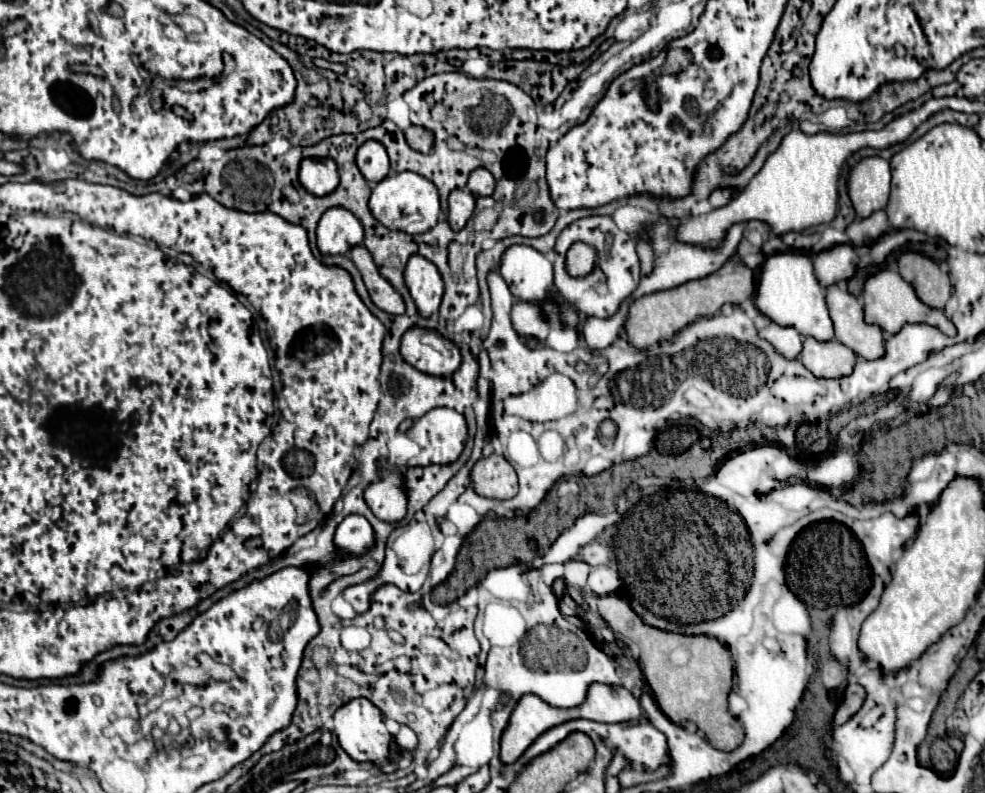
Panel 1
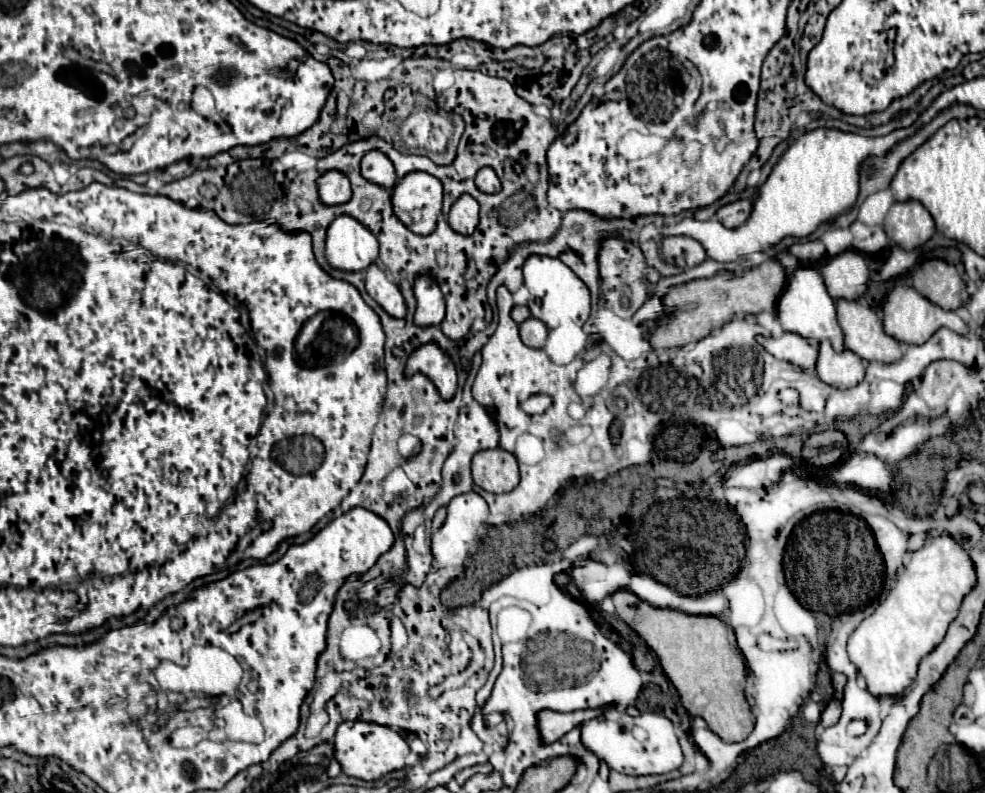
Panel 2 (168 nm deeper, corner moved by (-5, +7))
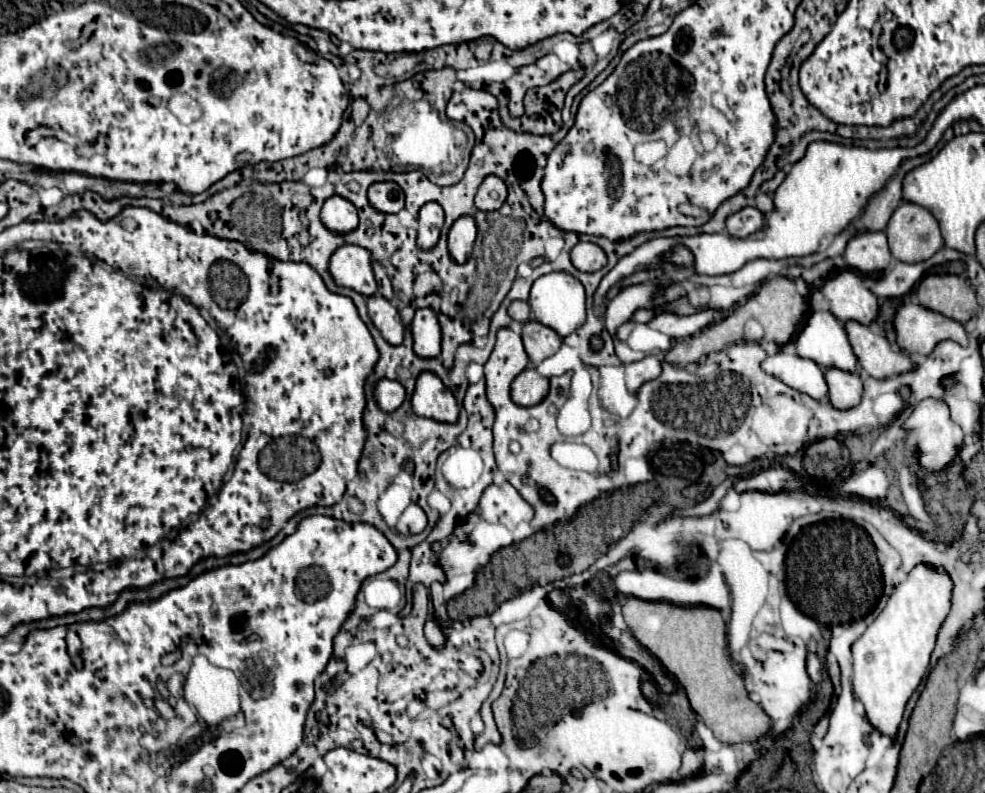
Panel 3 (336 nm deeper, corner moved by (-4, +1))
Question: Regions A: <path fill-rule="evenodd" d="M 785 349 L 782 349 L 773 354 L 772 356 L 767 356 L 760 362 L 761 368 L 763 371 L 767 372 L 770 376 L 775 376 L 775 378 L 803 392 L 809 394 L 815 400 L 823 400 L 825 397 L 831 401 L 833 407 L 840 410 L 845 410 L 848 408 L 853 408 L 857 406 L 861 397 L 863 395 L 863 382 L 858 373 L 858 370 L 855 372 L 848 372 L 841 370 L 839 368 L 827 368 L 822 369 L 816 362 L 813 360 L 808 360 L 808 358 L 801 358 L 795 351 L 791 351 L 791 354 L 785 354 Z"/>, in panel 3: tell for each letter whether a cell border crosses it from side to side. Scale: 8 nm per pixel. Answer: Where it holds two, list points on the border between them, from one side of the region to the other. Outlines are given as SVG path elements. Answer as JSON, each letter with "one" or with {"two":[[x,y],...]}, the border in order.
{"A":{"two":[[824,369],[823,376],[828,396]]}}

